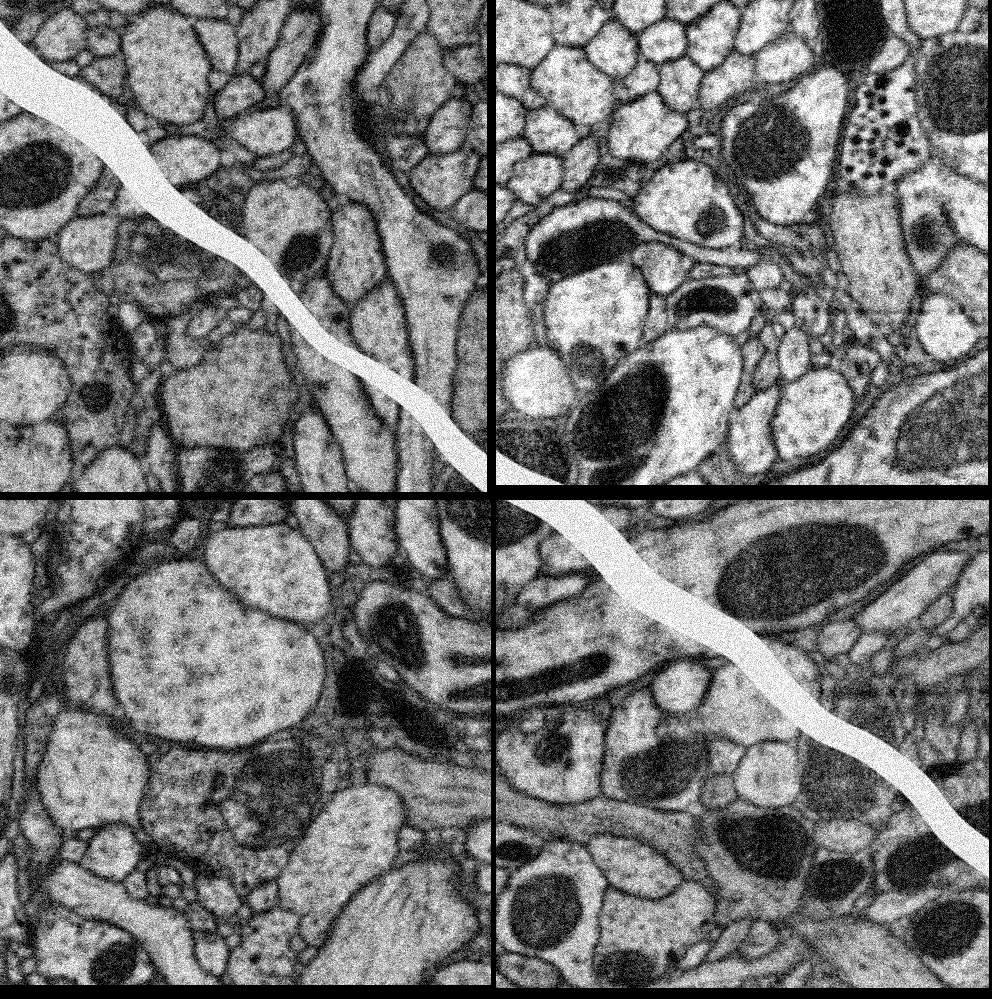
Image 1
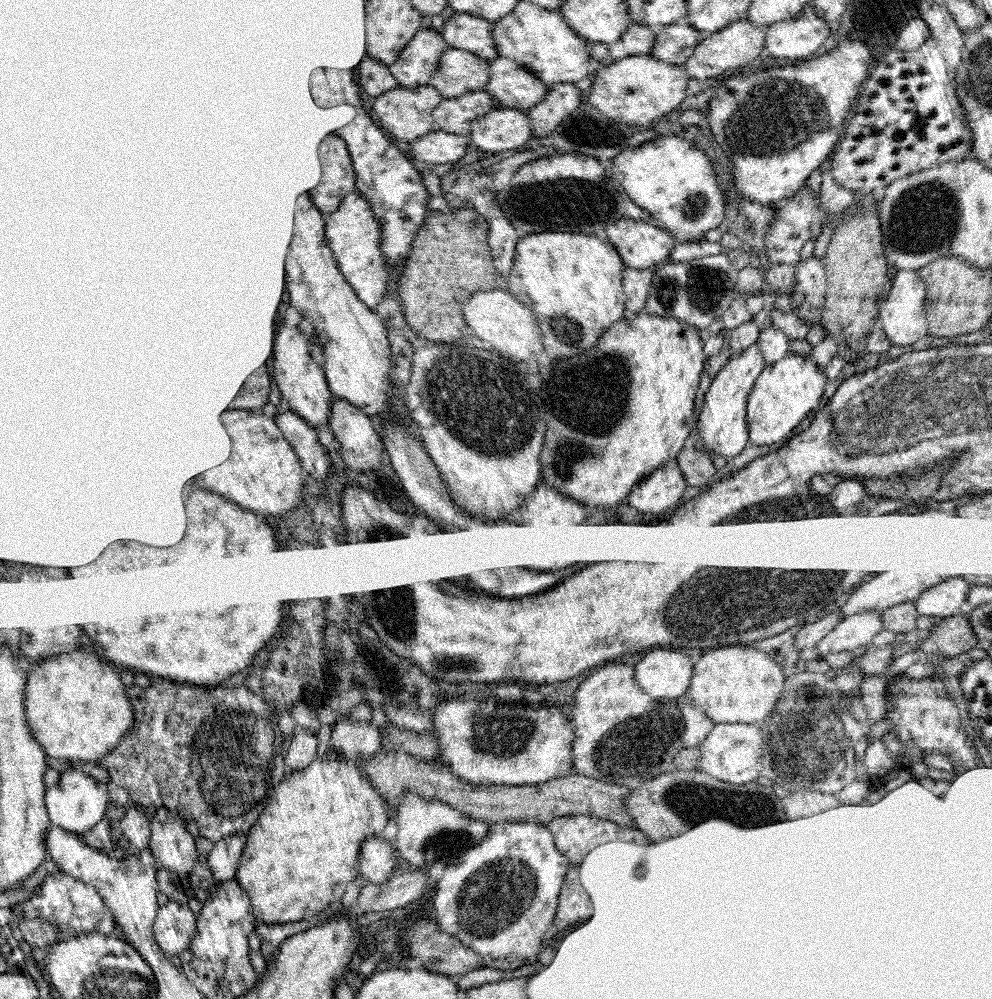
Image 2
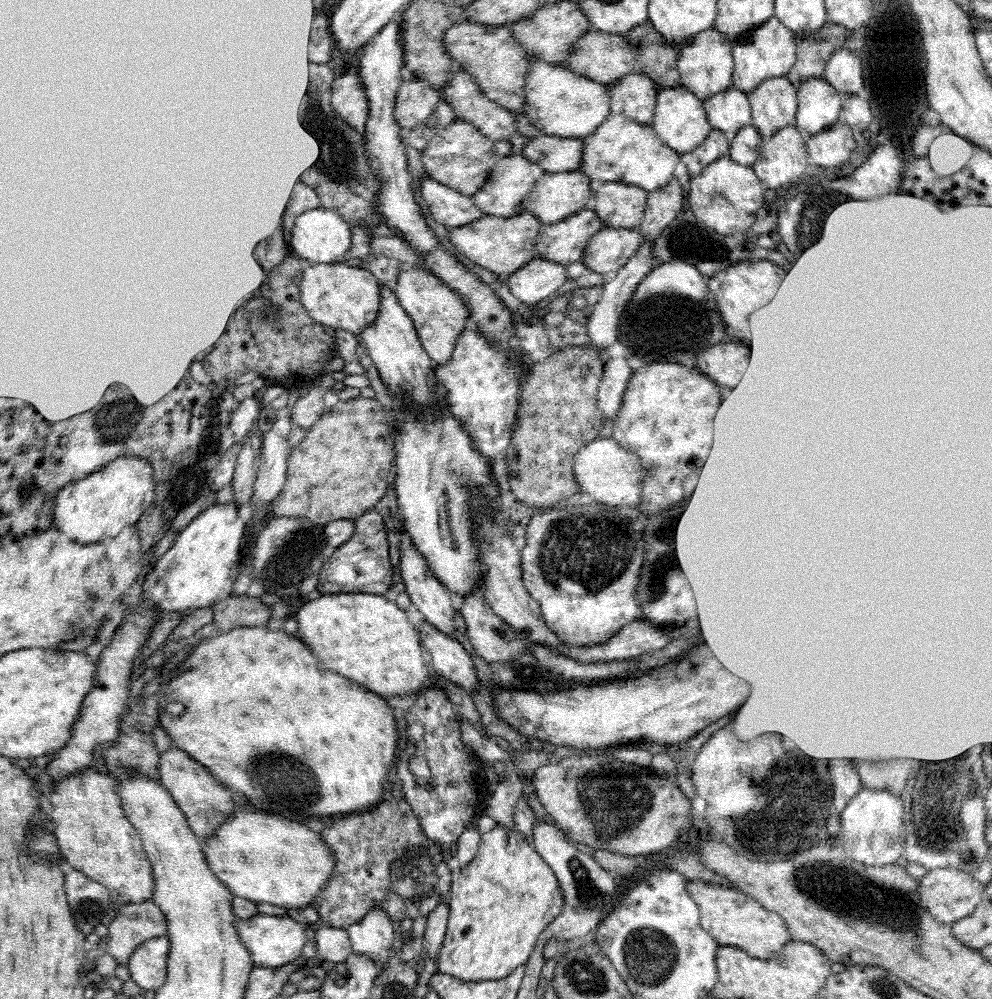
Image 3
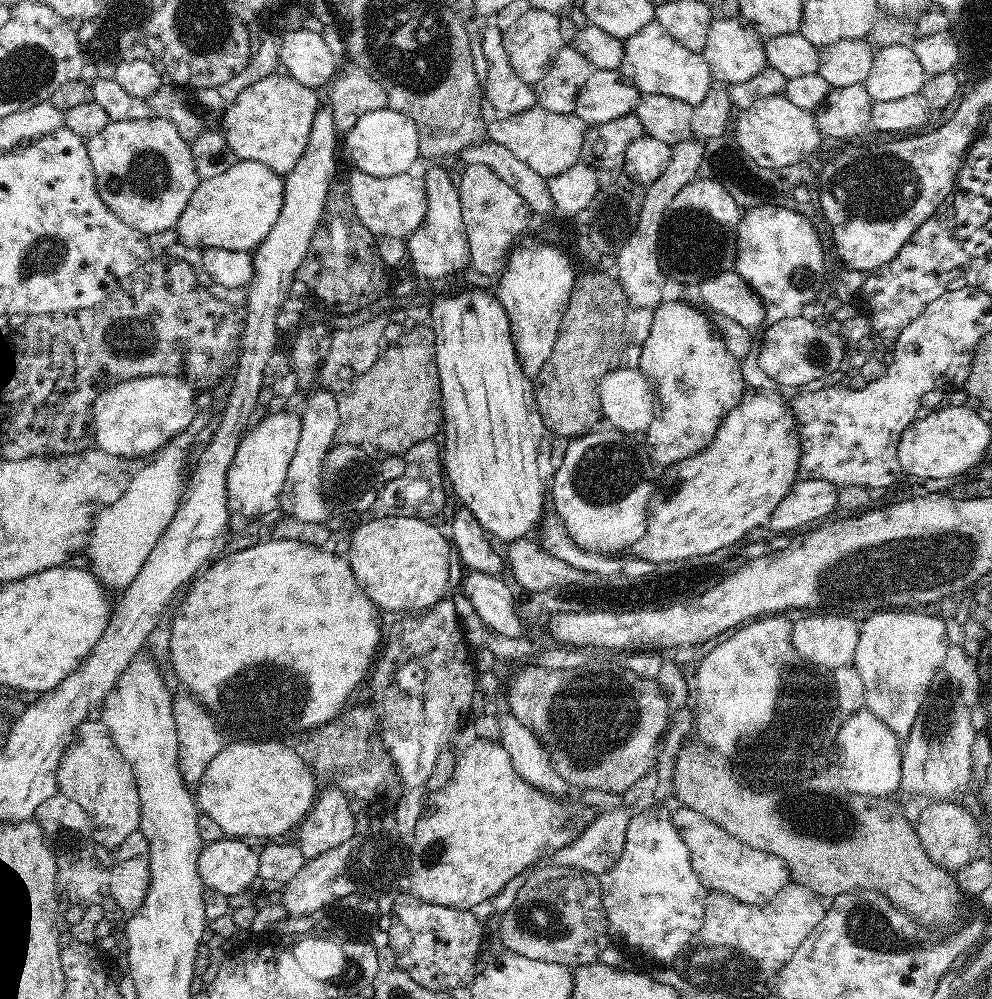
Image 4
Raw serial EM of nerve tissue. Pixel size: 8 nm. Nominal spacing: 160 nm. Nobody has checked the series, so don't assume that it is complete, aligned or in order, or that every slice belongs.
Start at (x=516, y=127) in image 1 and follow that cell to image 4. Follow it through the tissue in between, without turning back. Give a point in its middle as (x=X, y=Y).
(x=609, y=94)

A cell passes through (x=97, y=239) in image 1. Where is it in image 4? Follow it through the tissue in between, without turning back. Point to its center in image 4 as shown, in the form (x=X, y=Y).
(x=232, y=268)

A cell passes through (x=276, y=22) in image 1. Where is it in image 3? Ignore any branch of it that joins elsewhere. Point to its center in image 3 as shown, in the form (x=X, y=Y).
(x=273, y=247)

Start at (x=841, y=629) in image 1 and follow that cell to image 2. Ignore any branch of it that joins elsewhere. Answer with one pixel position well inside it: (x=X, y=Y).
(x=809, y=635)

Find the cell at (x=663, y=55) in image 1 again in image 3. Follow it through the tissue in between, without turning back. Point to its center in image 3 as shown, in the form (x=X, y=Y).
(x=729, y=111)

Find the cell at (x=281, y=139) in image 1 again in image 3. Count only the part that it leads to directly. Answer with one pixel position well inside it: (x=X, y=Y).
(x=323, y=236)

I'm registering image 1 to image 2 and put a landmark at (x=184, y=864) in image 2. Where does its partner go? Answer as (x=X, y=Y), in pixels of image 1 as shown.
(x=226, y=893)

